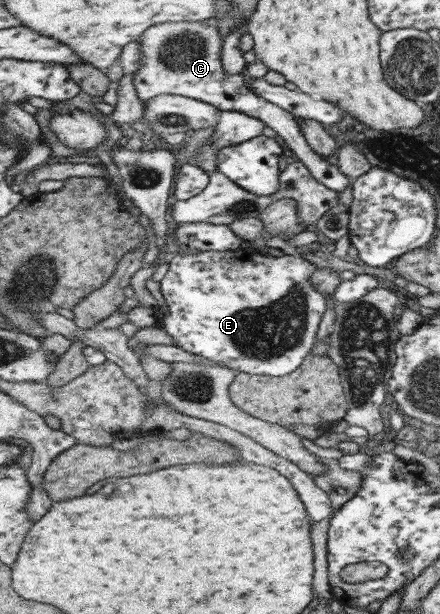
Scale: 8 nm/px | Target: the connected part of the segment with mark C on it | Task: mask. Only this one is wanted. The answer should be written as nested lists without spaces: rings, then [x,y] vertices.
[[[198,20],[197,22],[181,21],[181,22],[165,22],[163,24],[157,24],[152,26],[143,35],[140,36],[140,43],[143,47],[143,57],[141,57],[142,67],[136,74],[135,86],[139,98],[145,104],[149,99],[155,98],[155,96],[161,96],[164,94],[176,94],[179,96],[188,96],[208,102],[209,104],[216,105],[221,111],[239,111],[254,116],[266,122],[272,130],[284,140],[290,150],[306,165],[312,172],[312,175],[317,180],[321,181],[321,184],[328,186],[329,188],[336,190],[338,193],[343,192],[345,188],[353,186],[351,180],[346,174],[341,172],[338,165],[329,164],[327,159],[324,159],[309,143],[297,122],[295,115],[287,112],[284,108],[273,104],[273,101],[267,100],[262,96],[259,96],[250,86],[248,86],[248,80],[252,78],[247,75],[241,74],[226,74],[223,68],[223,40],[221,38],[221,32],[219,24],[214,25],[207,24],[205,20]]]

